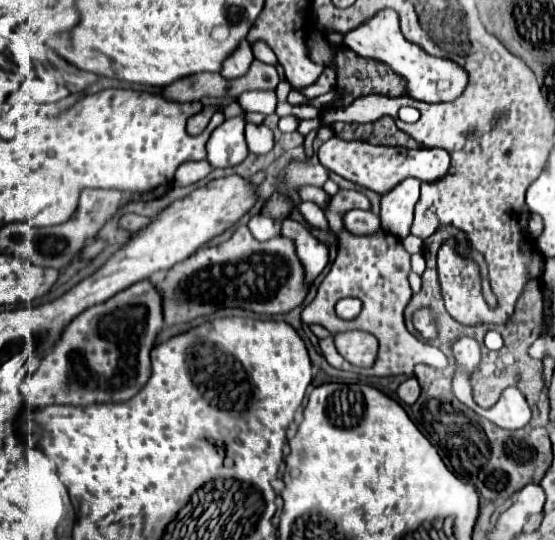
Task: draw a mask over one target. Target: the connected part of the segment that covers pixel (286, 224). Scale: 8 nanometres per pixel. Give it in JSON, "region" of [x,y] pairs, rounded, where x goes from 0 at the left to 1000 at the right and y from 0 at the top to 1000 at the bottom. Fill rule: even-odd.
{"region":[[[523,402],[508,406],[508,435],[530,446],[533,472],[544,487],[544,498],[551,498],[548,509],[555,531],[591,491],[591,457],[580,446],[573,446],[544,413]]]}

